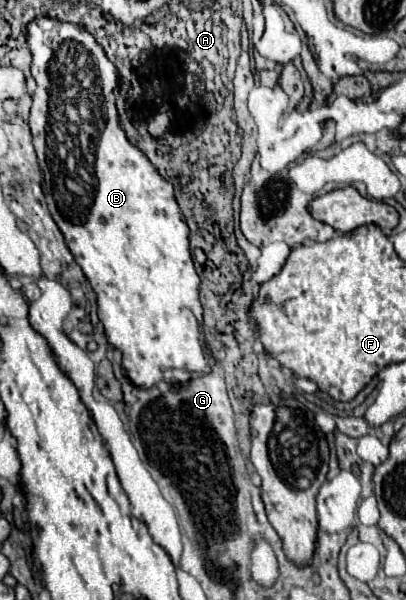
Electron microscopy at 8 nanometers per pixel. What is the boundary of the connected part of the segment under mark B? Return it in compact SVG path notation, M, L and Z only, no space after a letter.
M36 17L26 27L26 43L32 53L32 79L36 81L36 89L32 93L32 109L30 109L30 131L34 137L34 149L38 155L38 163L42 169L42 189L46 195L48 209L52 213L52 219L60 227L68 249L72 251L76 263L84 271L88 283L96 291L98 297L98 317L104 325L108 341L122 351L122 367L128 375L128 379L138 387L152 387L160 381L160 375L168 383L180 383L188 381L192 375L206 375L210 371L210 359L204 351L202 339L203 307L198 299L198 285L200 277L194 269L190 249L188 249L188 225L184 223L184 215L174 199L172 185L152 167L148 157L128 141L124 129L120 127L120 117L116 109L116 89L118 89L118 71L114 63L106 57L102 45L78 23L66 23L54 17Z

